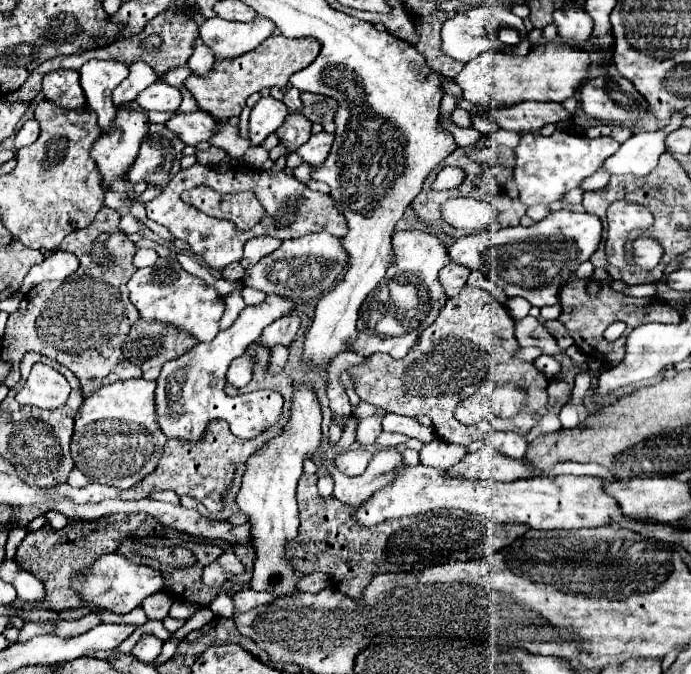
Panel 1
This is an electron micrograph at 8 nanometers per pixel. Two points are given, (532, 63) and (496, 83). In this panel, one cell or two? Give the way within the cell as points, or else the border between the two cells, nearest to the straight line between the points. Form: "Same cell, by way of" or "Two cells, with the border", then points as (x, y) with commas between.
Same cell, by way of (513, 74)

